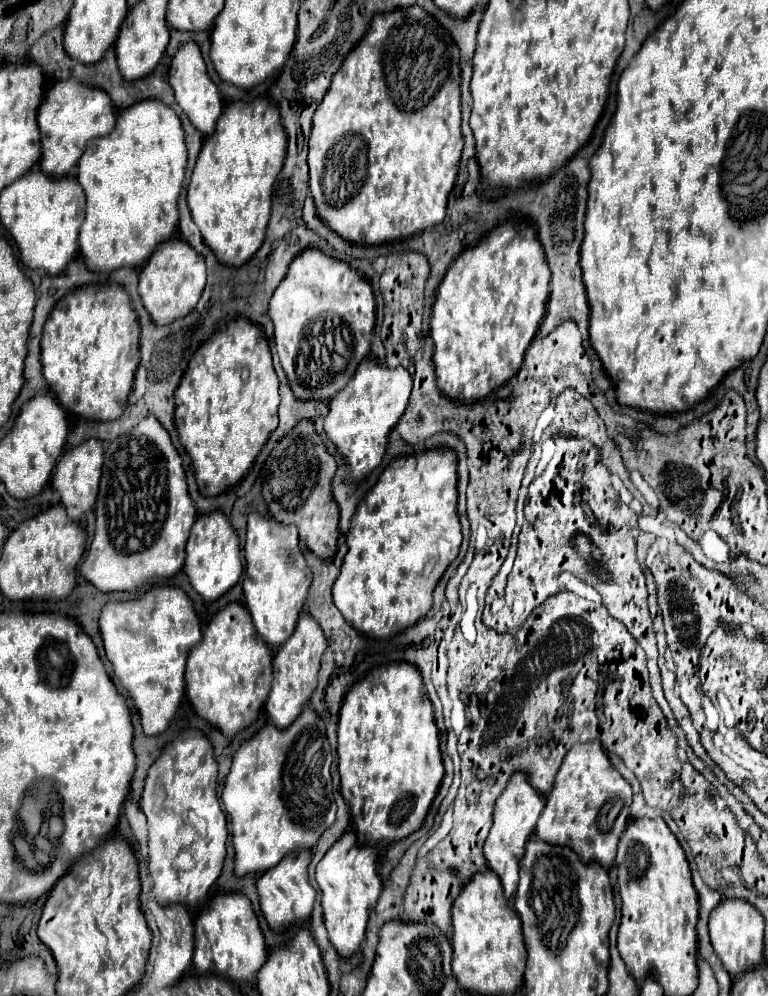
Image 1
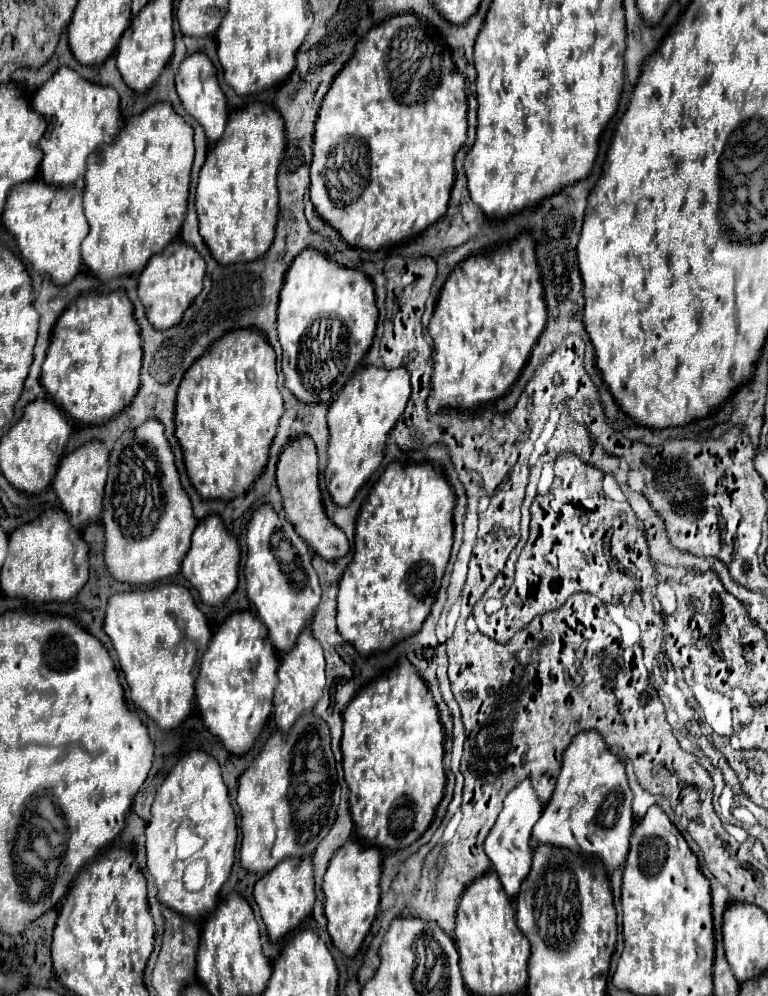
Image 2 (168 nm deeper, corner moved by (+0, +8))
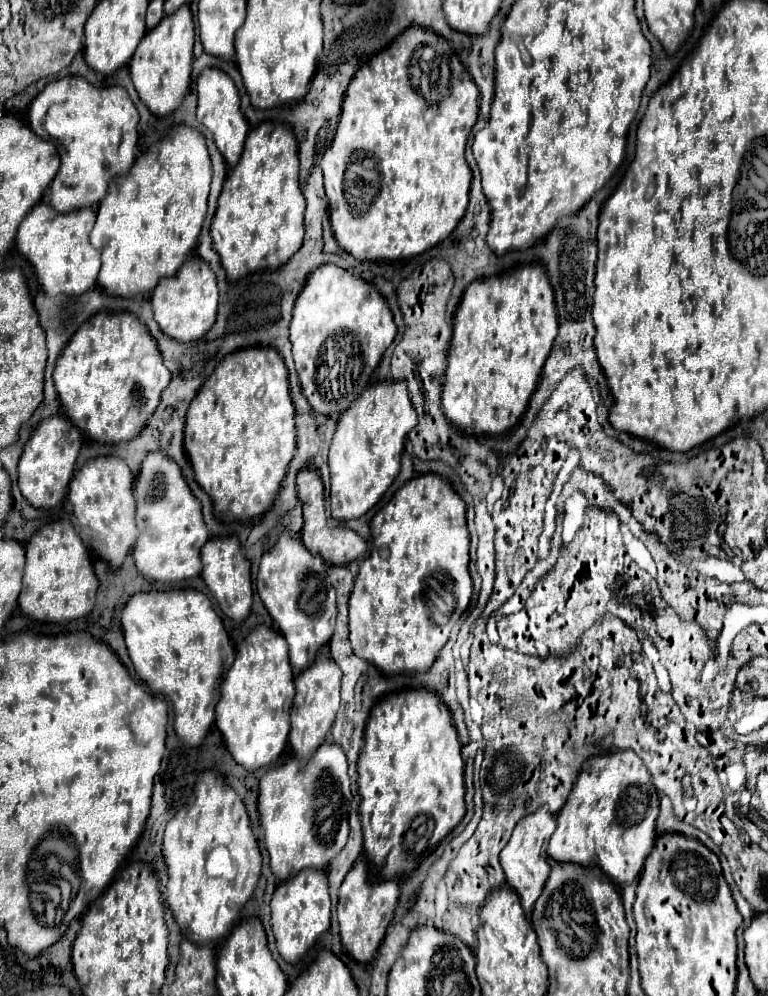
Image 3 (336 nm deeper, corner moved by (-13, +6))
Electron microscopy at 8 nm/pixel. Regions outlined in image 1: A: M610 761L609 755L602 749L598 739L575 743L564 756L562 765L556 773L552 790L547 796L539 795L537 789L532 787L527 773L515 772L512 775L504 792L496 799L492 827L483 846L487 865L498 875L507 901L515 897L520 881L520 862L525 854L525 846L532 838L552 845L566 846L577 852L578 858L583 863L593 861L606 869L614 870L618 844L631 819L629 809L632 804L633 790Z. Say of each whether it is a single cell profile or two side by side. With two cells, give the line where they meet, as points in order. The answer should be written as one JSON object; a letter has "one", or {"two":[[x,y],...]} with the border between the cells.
{"A":{"two":[[545,796],[543,808],[535,823],[534,837]]}}

